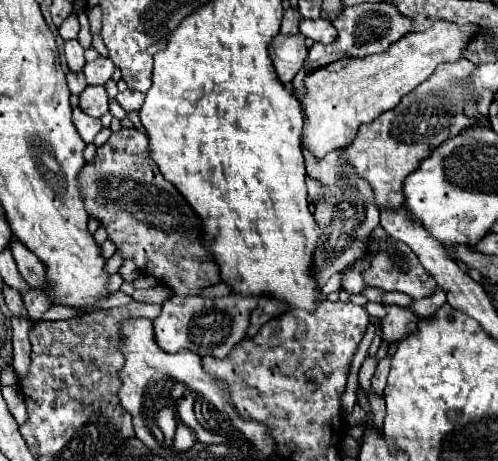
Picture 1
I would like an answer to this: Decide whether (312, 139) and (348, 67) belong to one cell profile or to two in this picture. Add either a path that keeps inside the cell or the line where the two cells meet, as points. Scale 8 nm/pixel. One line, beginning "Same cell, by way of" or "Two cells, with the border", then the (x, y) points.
Same cell, by way of (336, 120)

